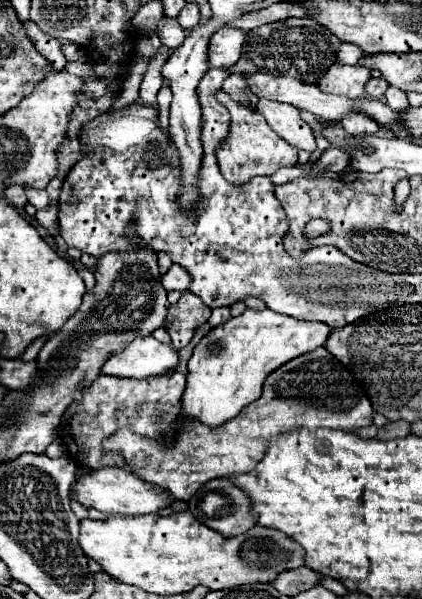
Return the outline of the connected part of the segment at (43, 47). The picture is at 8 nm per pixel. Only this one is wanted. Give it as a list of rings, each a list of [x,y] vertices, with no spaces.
[[[31,19],[25,21],[23,25],[25,25],[25,31],[27,31],[29,39],[31,39],[33,45],[37,47],[37,51],[39,51],[43,57],[47,57],[47,61],[49,61],[57,71],[61,71],[61,69],[65,67],[65,63],[67,63],[67,59],[65,59],[65,55],[63,55],[63,43],[55,41],[51,35],[43,33]]]

